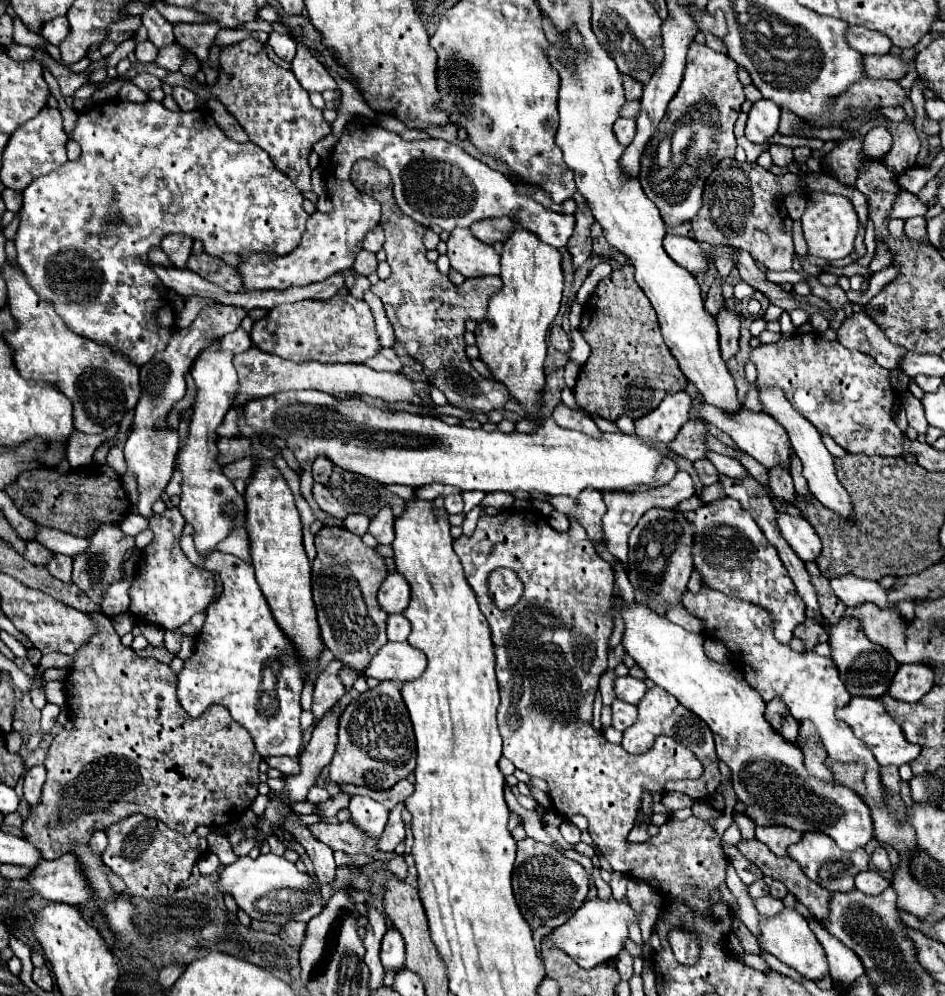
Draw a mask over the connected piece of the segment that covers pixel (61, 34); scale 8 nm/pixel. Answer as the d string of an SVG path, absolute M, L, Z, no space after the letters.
M57 17L53 21L47 21L43 27L41 27L41 33L43 37L53 43L53 45L59 45L65 37L67 37L67 31L69 31L69 23L67 23L67 17Z

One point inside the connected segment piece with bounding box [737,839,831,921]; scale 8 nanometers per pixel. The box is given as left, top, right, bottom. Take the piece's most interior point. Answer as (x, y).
(816, 899)

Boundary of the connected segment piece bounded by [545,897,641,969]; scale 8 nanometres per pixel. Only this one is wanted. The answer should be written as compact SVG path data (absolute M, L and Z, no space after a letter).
M597 897L597 899L585 901L581 905L581 909L567 923L557 927L545 939L551 945L567 951L567 955L571 955L575 959L575 963L579 963L583 969L591 969L591 967L595 967L599 963L613 961L613 957L619 955L619 951L623 949L623 945L625 945L625 941L629 937L629 925L631 923L639 925L639 921L641 921L641 913L637 913L629 905L627 897L623 897L623 899L609 897L607 901Z

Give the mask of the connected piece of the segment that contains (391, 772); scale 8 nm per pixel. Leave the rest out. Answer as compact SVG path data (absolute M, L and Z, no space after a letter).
M381 683L379 687L353 699L341 719L339 719L339 743L333 757L333 767L329 765L329 779L337 785L361 785L371 791L383 791L393 787L399 779L407 777L415 769L415 737L407 707L401 699L397 683Z

